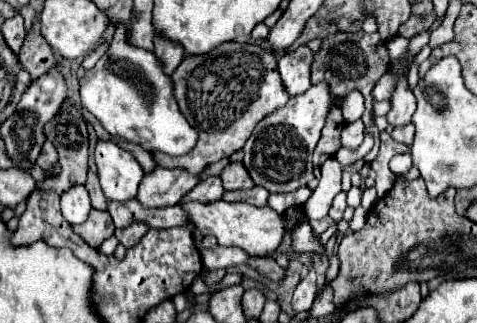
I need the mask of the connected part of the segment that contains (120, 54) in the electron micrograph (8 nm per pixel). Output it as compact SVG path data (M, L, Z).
M116 23L116 33L108 51L92 69L86 69L80 79L80 101L110 135L138 143L146 151L186 155L196 145L198 133L180 113L170 77L164 75L154 53L126 43L126 25Z

